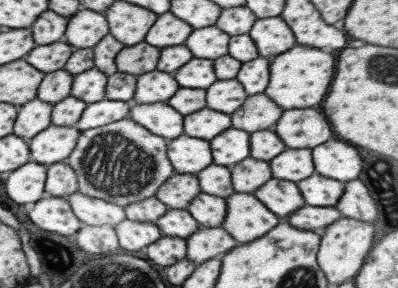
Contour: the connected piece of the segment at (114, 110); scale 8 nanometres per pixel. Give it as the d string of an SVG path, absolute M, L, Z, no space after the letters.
M102 99L86 106L75 128L80 131L102 127L128 117L132 102Z

